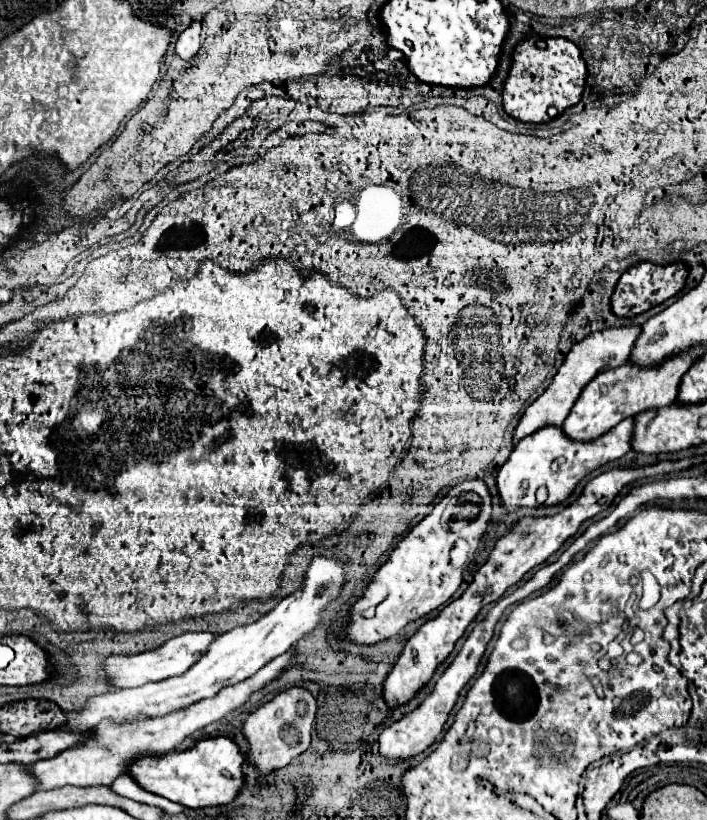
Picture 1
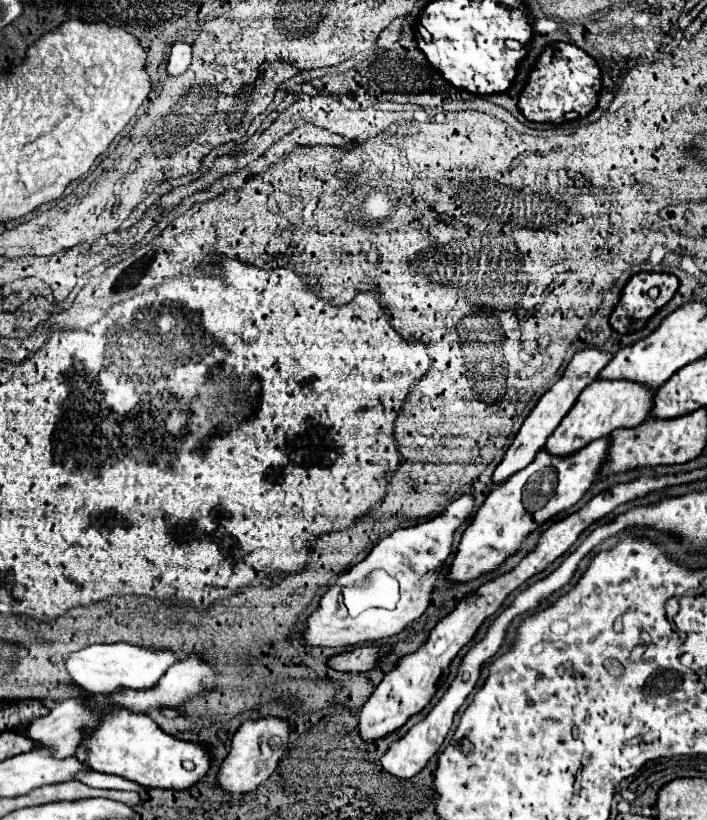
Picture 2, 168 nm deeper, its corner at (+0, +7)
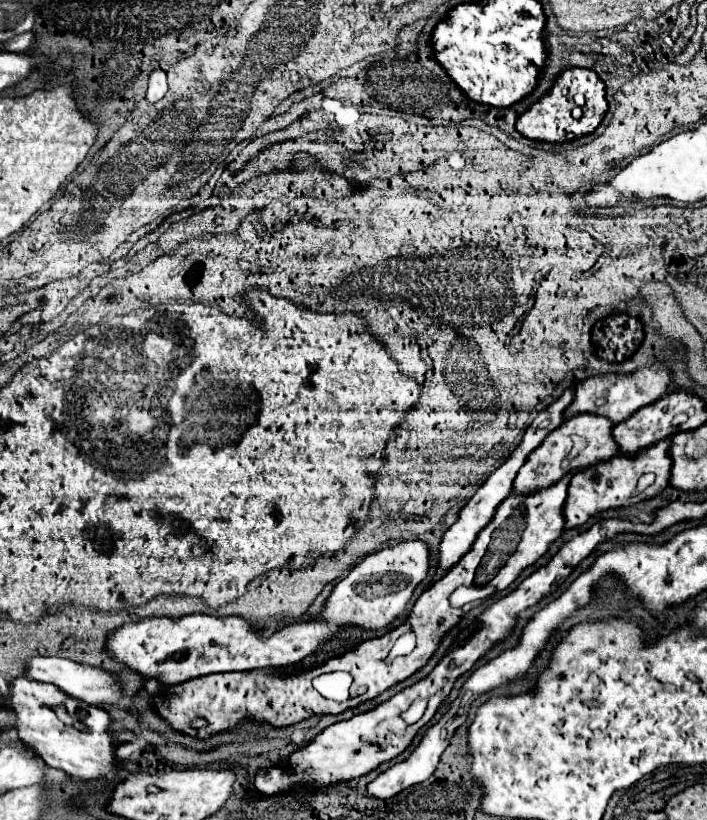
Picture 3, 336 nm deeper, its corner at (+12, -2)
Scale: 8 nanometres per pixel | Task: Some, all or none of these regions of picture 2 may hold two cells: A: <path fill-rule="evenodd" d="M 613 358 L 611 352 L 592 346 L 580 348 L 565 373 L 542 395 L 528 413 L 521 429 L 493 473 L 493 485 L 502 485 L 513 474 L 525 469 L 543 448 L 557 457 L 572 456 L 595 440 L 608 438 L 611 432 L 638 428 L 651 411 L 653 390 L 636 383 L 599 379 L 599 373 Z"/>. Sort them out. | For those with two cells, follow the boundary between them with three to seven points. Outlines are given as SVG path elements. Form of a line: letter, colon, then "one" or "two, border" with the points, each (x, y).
A: two, border (597, 379), (593, 380), (579, 394), (558, 425), (546, 438), (543, 447)

